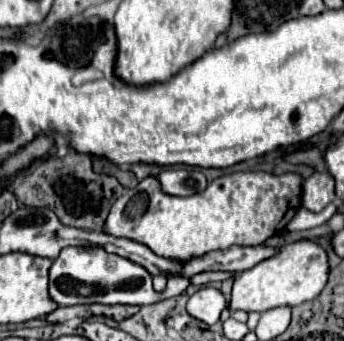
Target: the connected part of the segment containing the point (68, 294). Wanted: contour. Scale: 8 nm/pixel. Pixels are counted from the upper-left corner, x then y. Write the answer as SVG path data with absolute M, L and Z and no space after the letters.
M65 247L53 259L49 269L49 295L61 307L79 305L79 303L103 303L103 305L151 305L159 299L178 296L190 284L184 277L169 278L165 291L157 293L151 285L151 275L145 267L119 257L115 253L107 253L101 247Z

